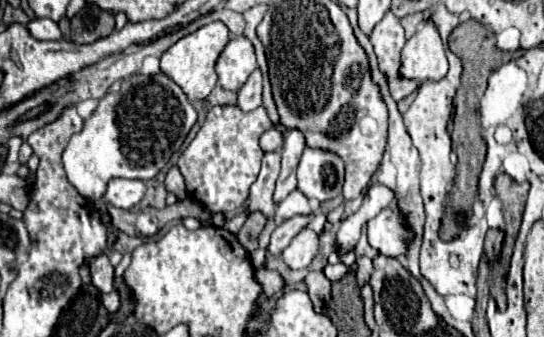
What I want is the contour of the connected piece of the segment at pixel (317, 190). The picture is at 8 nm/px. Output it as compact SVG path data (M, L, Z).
M307 147L297 167L297 189L309 199L327 201L341 193L343 159L325 149Z

